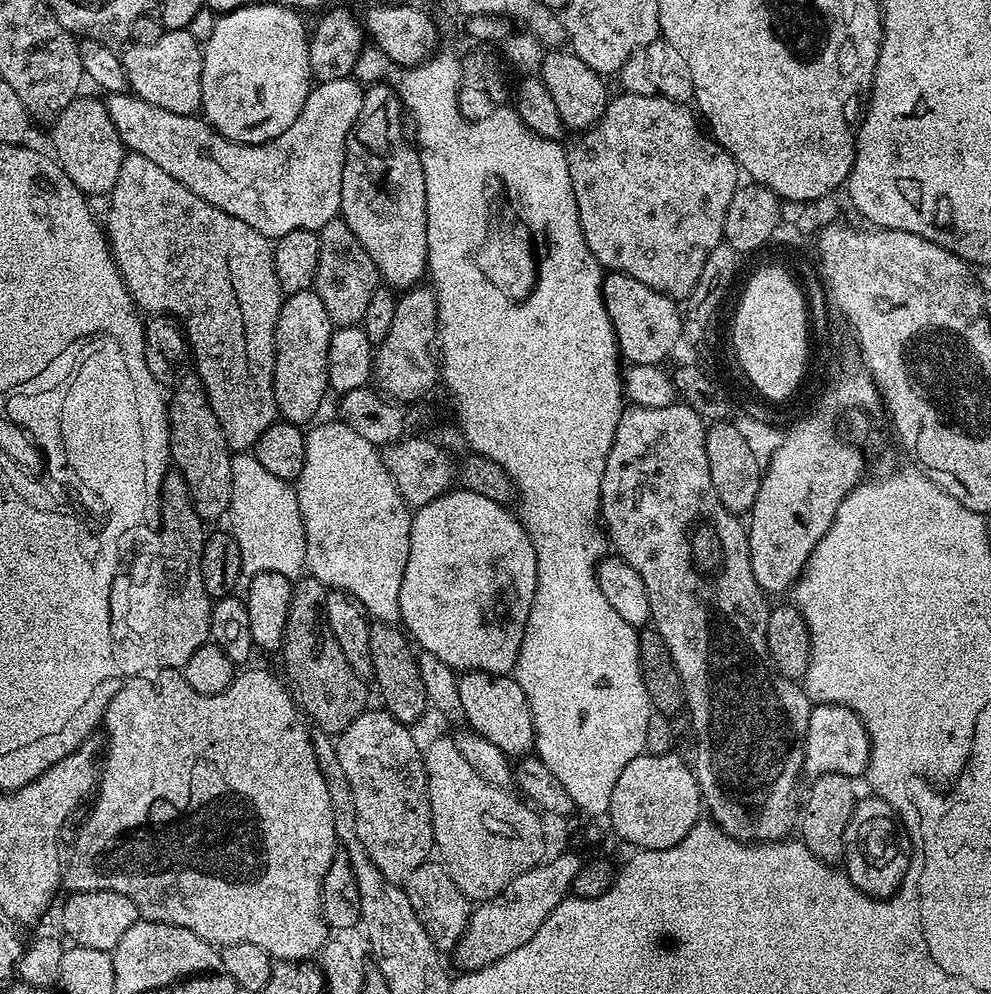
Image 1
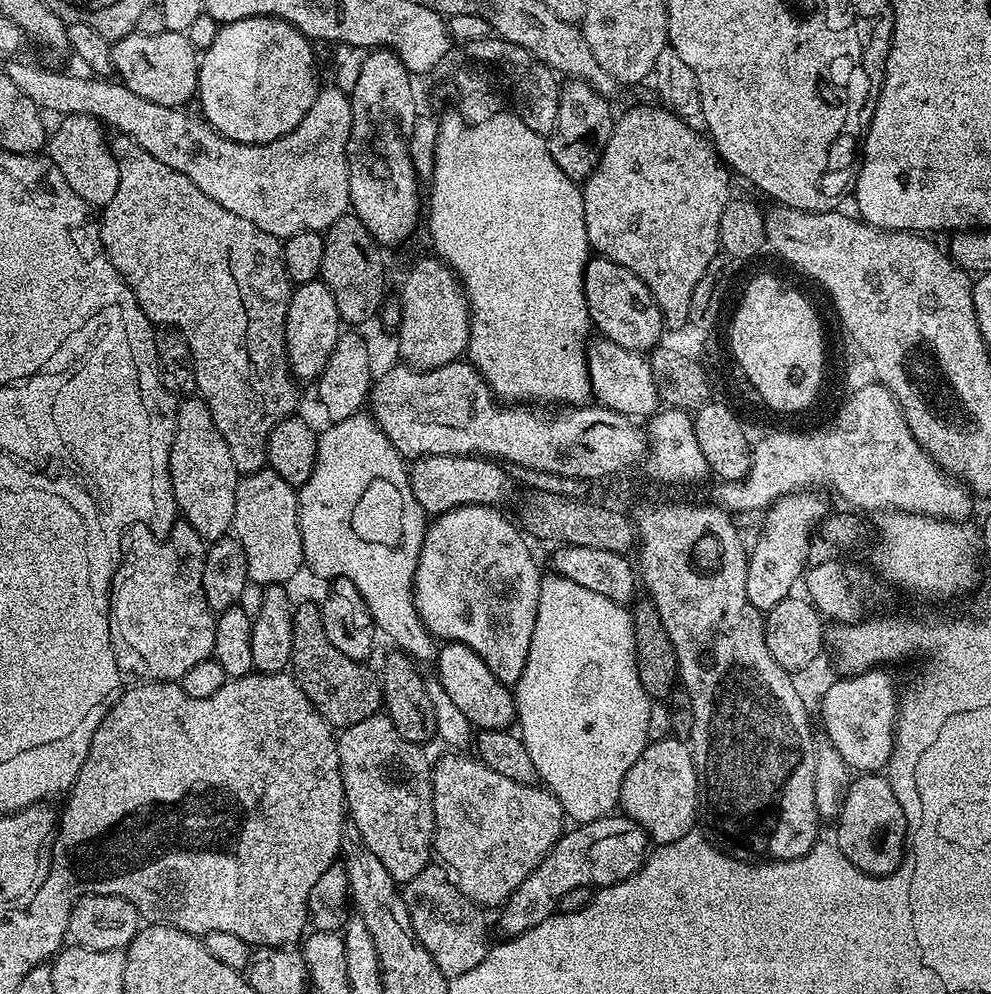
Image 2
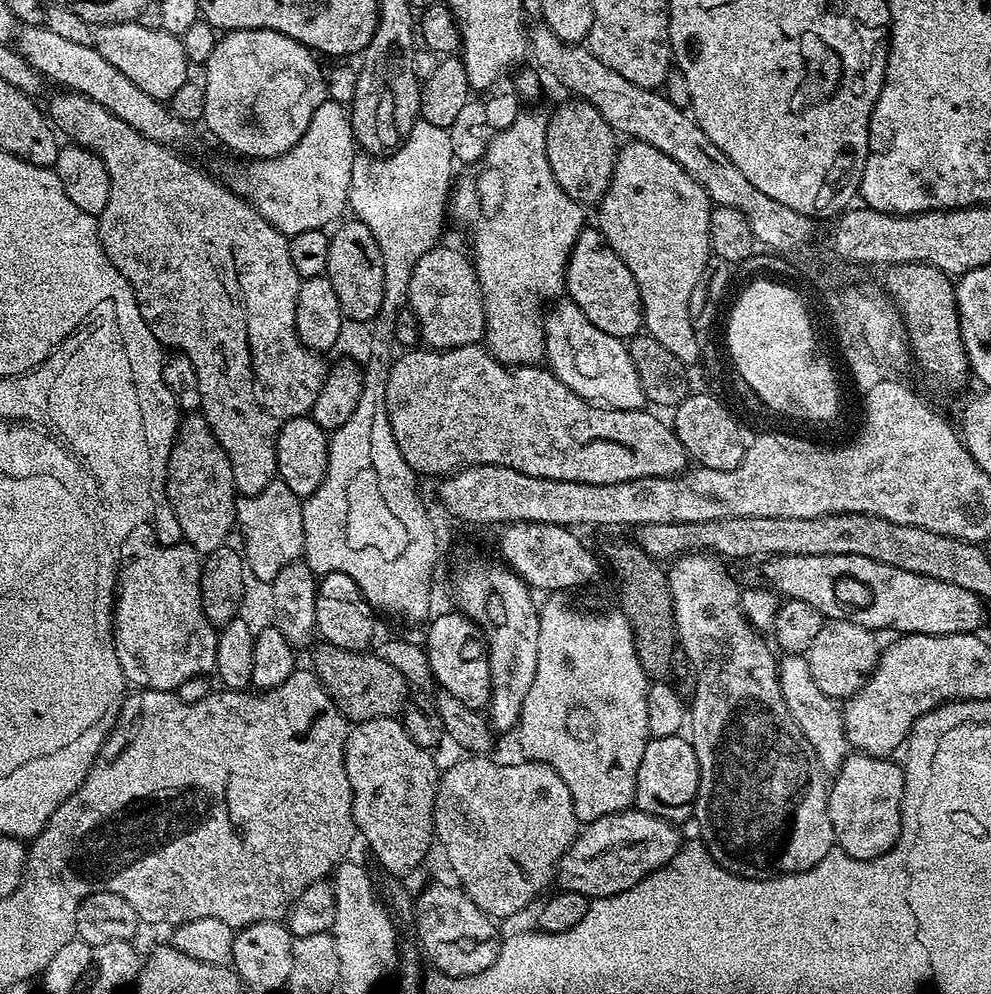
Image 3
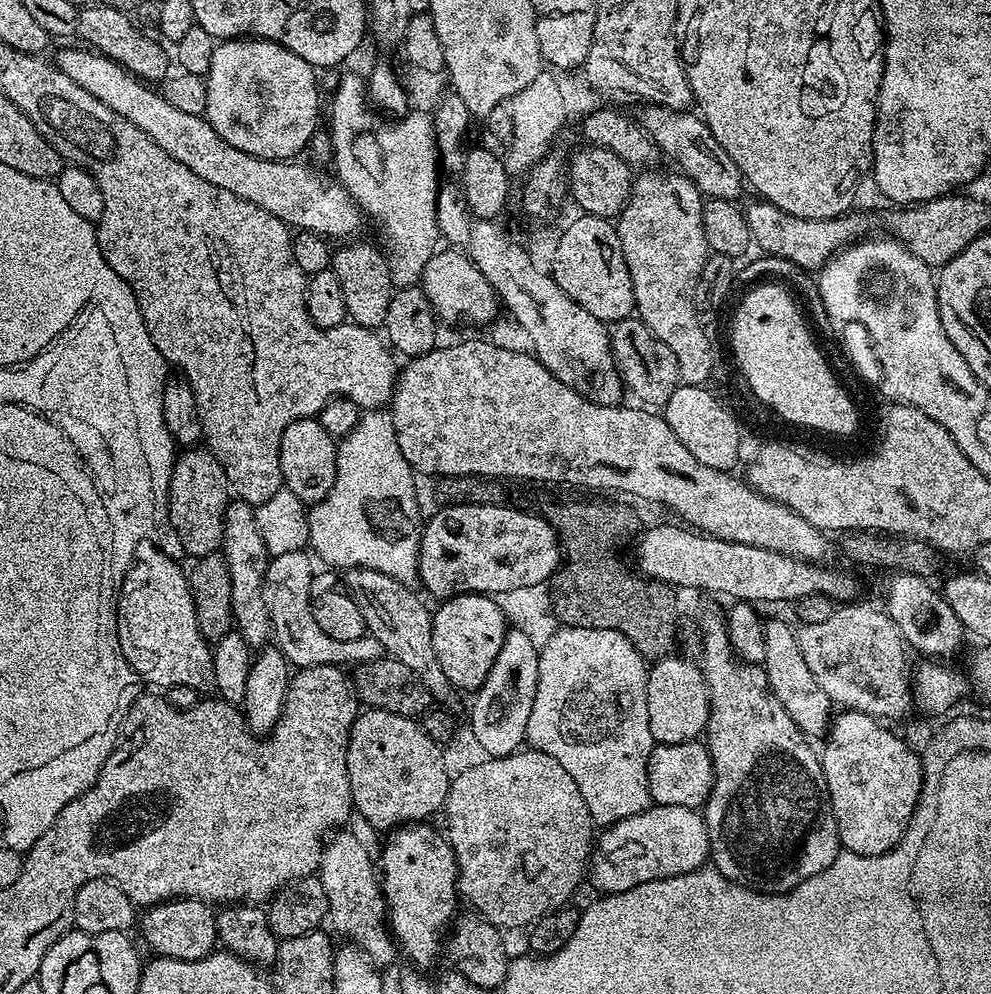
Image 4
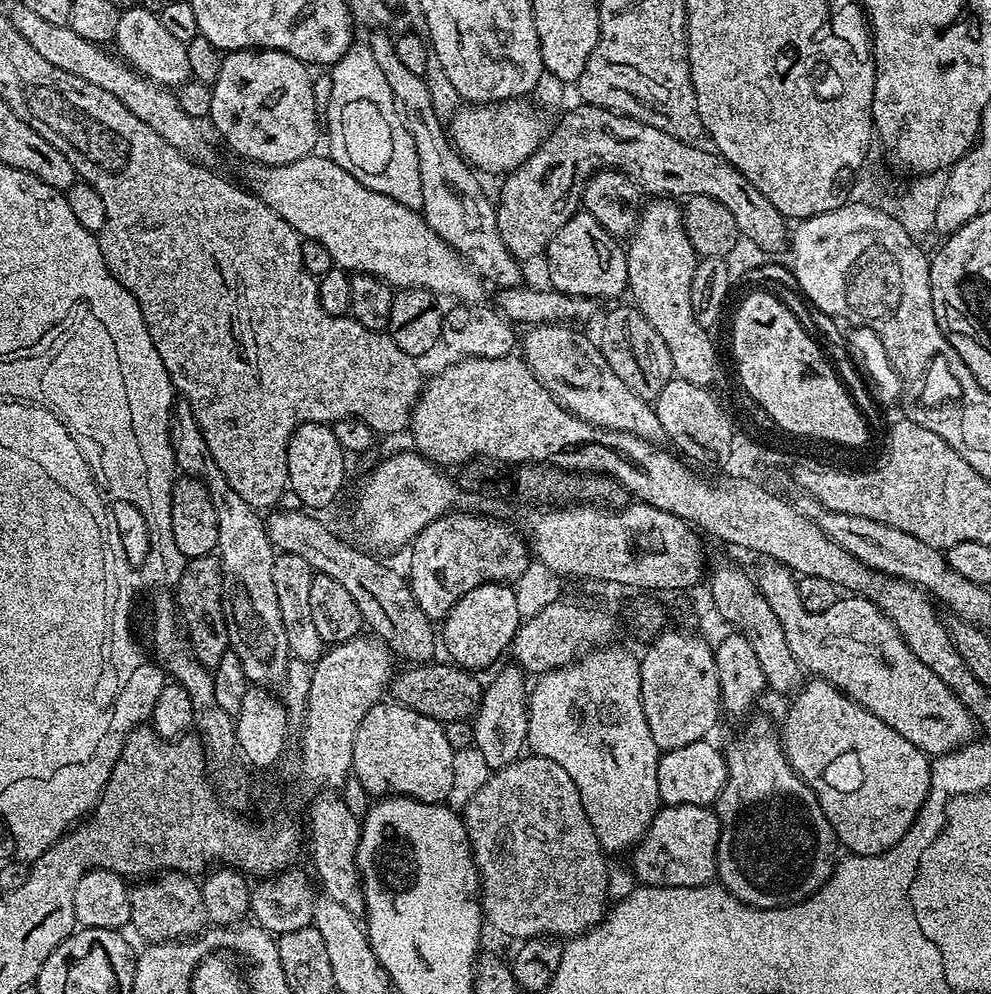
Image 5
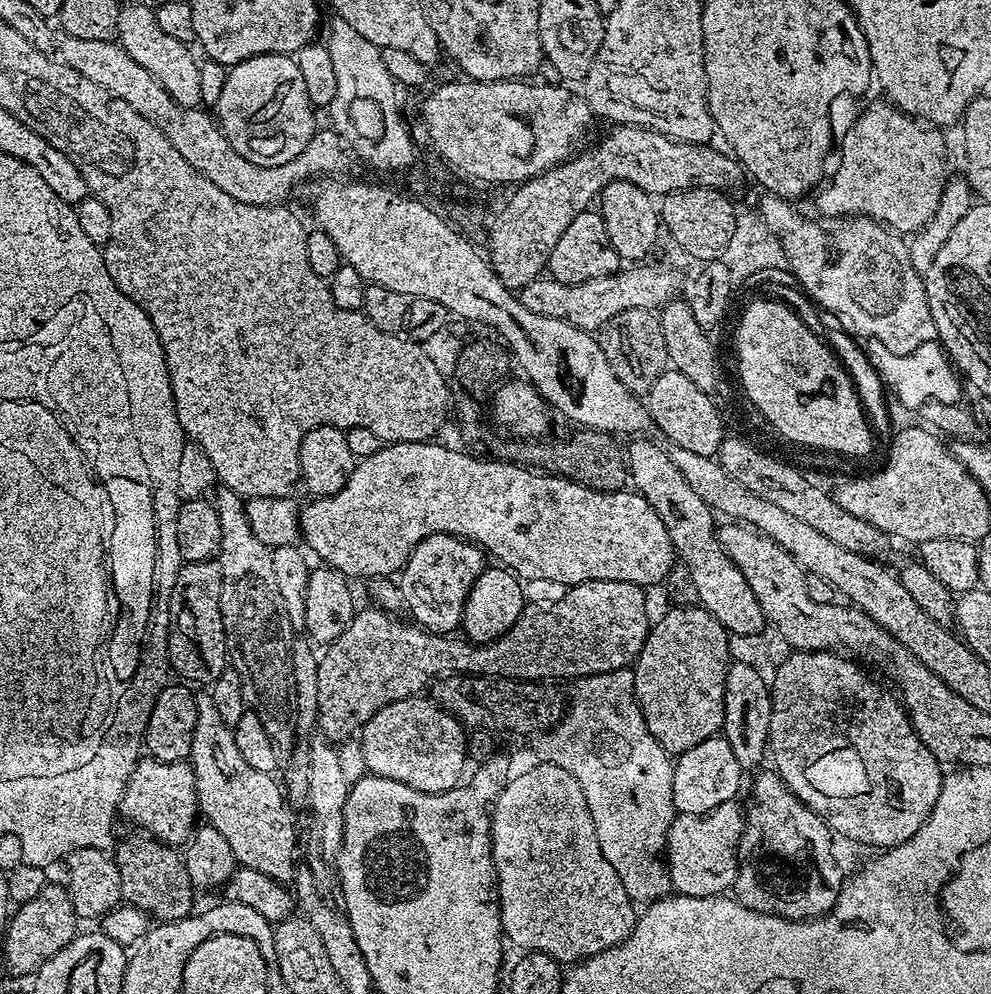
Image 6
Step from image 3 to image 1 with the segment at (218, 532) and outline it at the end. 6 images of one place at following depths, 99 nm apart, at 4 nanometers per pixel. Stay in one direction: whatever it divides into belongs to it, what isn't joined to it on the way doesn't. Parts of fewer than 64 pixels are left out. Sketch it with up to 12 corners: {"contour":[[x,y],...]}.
{"contour":[[200,377],[171,389],[168,450],[205,522],[231,504],[234,456]]}

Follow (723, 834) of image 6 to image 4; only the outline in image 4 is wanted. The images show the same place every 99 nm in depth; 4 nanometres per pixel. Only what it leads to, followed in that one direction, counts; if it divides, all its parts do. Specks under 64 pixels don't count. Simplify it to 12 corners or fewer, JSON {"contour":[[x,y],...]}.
{"contour":[[652,804],[609,824],[590,857],[600,894],[705,867],[704,817]]}

